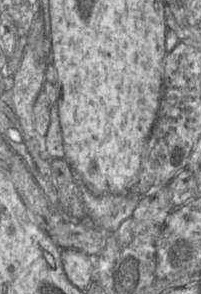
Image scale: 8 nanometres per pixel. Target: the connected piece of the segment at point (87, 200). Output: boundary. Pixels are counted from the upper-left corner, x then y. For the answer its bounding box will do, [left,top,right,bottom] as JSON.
[77,178,142,233]

